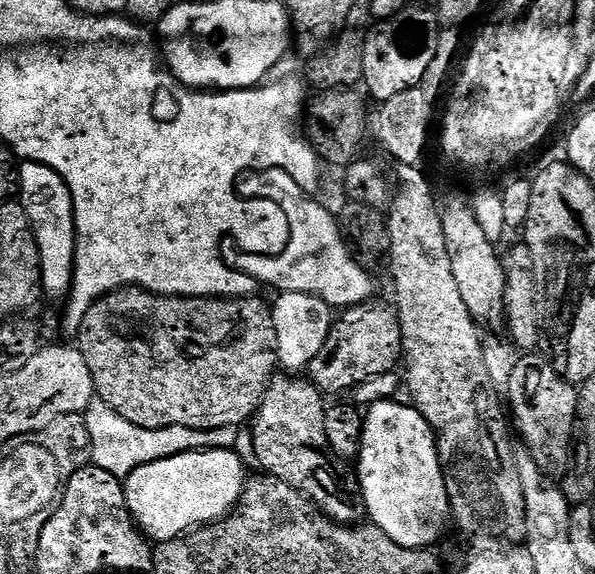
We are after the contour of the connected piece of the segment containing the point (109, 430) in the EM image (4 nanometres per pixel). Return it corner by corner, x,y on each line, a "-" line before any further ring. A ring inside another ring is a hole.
95,401
84,412
85,427
91,437
90,458
92,464
107,470
120,480
125,480
130,473
143,465
153,464
172,455
181,455
185,451
204,451
207,443
199,437
198,431
190,427
168,427
167,429
143,429
132,425
127,417
119,417
115,409
107,404

